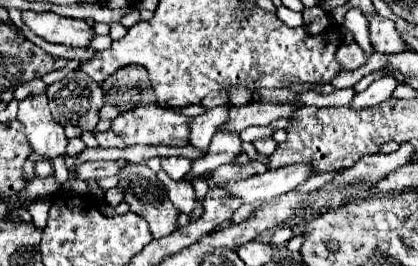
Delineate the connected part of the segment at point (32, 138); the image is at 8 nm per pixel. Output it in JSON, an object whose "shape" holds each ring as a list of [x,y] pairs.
{"shape":[[[45,93],[25,97],[19,103],[17,119],[25,125],[27,141],[35,153],[51,161],[65,155],[67,137],[63,133],[63,127],[51,117]]]}

